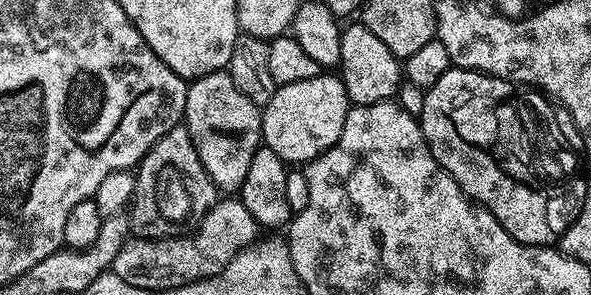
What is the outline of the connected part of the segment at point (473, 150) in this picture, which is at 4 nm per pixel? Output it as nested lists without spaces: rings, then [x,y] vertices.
[[[452,68],[425,91],[425,108],[418,114],[419,126],[423,129],[425,140],[437,164],[473,202],[484,206],[496,220],[503,225],[505,232],[526,246],[546,246],[551,244],[551,234],[547,234],[547,222],[543,222],[543,194],[531,186],[531,178],[523,174],[523,166],[503,154],[499,146],[491,146],[491,102],[503,94],[503,78],[494,78],[492,74],[483,74],[480,70],[461,70]]]

